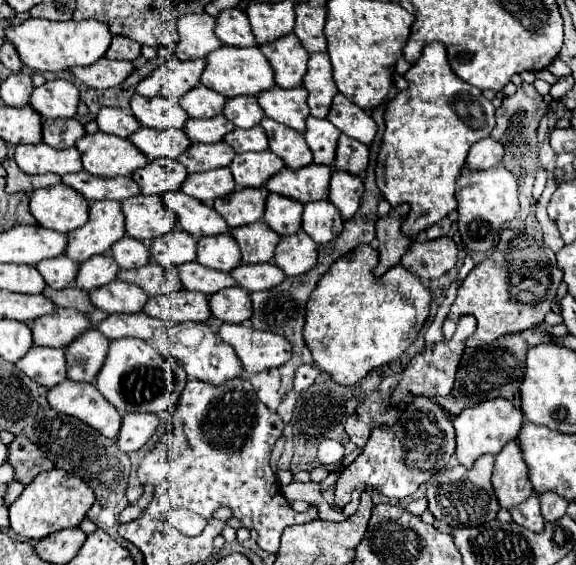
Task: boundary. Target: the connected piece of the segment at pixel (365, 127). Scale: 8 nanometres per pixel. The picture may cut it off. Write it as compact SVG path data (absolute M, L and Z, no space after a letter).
M340 92L334 96L326 118L334 126L338 126L346 136L350 136L362 144L370 144L374 140L376 124L372 120L372 116L366 110L362 110L360 106L356 106L354 102L350 102Z

